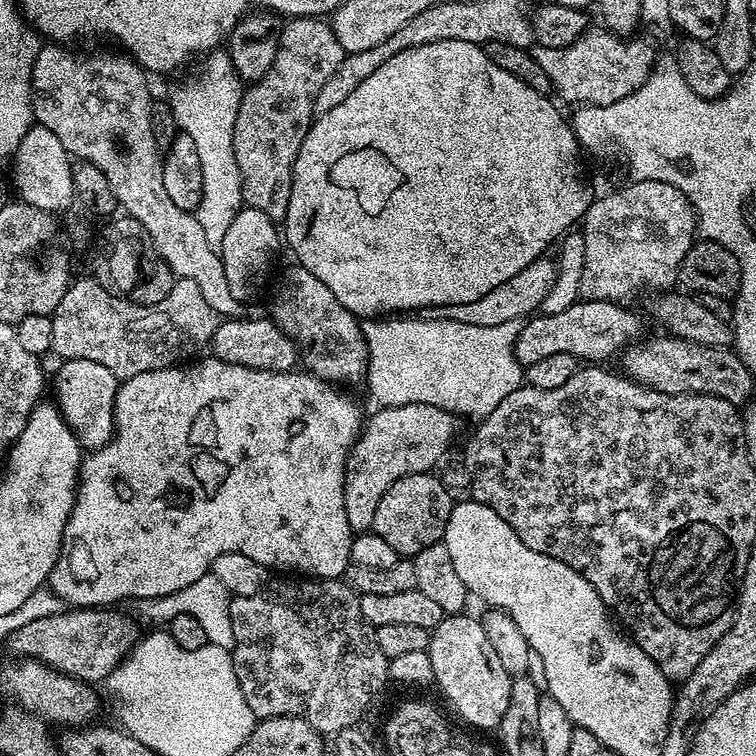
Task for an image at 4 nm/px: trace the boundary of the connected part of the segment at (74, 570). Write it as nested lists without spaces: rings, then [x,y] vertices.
[[[215,358],[200,359],[162,370],[150,370],[146,374],[134,374],[129,380],[119,381],[114,402],[116,431],[109,444],[89,451],[83,457],[76,486],[76,504],[66,522],[64,545],[60,547],[60,557],[48,576],[47,587],[65,605],[72,608],[103,608],[119,605],[116,604],[119,600],[139,602],[174,594],[198,582],[198,578],[209,575],[213,562],[221,554],[231,552],[254,558],[254,562],[266,570],[281,568],[284,574],[299,574],[318,580],[339,580],[352,563],[350,546],[354,533],[346,518],[344,505],[344,467],[362,431],[359,402],[347,396],[344,393],[347,391],[313,376],[307,370],[271,372]]]

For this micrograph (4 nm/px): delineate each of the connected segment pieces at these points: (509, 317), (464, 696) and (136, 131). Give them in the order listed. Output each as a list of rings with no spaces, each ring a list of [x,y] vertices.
[[[551,255],[539,256],[526,270],[518,270],[514,278],[502,282],[502,286],[490,290],[490,294],[482,294],[474,302],[462,302],[451,304],[441,308],[423,309],[422,316],[426,320],[457,320],[466,322],[470,326],[498,326],[501,322],[523,321],[525,318],[539,313],[542,306],[542,298],[550,294],[556,277],[556,260]]]
[[[448,614],[444,621],[436,628],[431,629],[428,637],[428,653],[430,662],[434,665],[434,684],[446,699],[452,703],[452,708],[468,724],[473,724],[476,728],[495,729],[500,723],[500,719],[506,711],[506,706],[510,701],[510,690],[513,677],[509,676],[505,667],[501,665],[497,651],[490,646],[490,641],[486,636],[486,630],[481,621],[469,614]]]
[[[48,46],[52,48],[40,48],[37,58],[32,63],[32,115],[35,123],[50,130],[62,142],[62,146],[72,158],[77,161],[85,160],[94,166],[98,166],[98,170],[102,170],[102,174],[106,174],[106,182],[110,182],[110,190],[114,190],[116,195],[117,205],[127,215],[136,219],[137,225],[142,229],[148,231],[147,239],[155,248],[160,251],[162,258],[170,266],[170,270],[182,280],[189,280],[190,282],[198,282],[198,290],[202,290],[202,298],[206,298],[206,302],[210,306],[210,310],[214,310],[217,317],[220,318],[236,318],[241,315],[242,304],[237,298],[234,298],[229,291],[229,283],[226,282],[226,273],[223,269],[223,262],[218,255],[217,249],[210,246],[210,242],[206,242],[206,234],[202,230],[202,226],[198,226],[195,215],[191,212],[183,212],[178,210],[178,206],[174,206],[174,202],[170,202],[170,198],[166,195],[166,186],[162,186],[162,166],[164,161],[162,159],[162,151],[155,144],[154,131],[151,129],[150,112],[151,104],[154,99],[153,93],[148,93],[148,80],[150,80],[149,73],[145,72],[131,56],[127,54],[119,54],[120,56],[79,56],[76,52],[67,52],[67,47],[64,46]]]

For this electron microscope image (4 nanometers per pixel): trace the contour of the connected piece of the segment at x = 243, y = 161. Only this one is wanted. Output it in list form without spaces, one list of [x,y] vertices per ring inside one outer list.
[[[294,16],[285,23],[284,29],[280,31],[280,41],[278,42],[278,54],[274,54],[274,62],[270,66],[270,70],[266,70],[266,74],[260,80],[249,83],[244,89],[244,97],[240,99],[238,106],[238,118],[234,118],[234,158],[238,161],[238,170],[242,174],[242,194],[244,195],[244,204],[254,210],[262,210],[267,218],[275,222],[282,222],[286,218],[286,210],[290,206],[290,186],[292,185],[292,167],[298,158],[298,150],[302,150],[302,142],[306,138],[306,134],[310,130],[314,119],[314,101],[318,90],[322,90],[322,86],[326,86],[326,82],[330,79],[330,74],[334,74],[334,70],[338,70],[338,66],[342,66],[346,53],[342,45],[338,42],[338,38],[334,34],[331,23],[327,19],[318,16]]]

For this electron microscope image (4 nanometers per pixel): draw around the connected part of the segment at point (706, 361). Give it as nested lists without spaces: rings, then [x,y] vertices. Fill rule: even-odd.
[[[671,334],[663,335],[656,336],[653,340],[641,339],[619,353],[618,361],[620,360],[621,364],[619,367],[623,375],[662,394],[689,392],[703,396],[717,396],[737,406],[744,406],[753,399],[754,378],[742,362],[742,358],[737,356],[731,347],[698,346],[698,342],[680,340]]]

